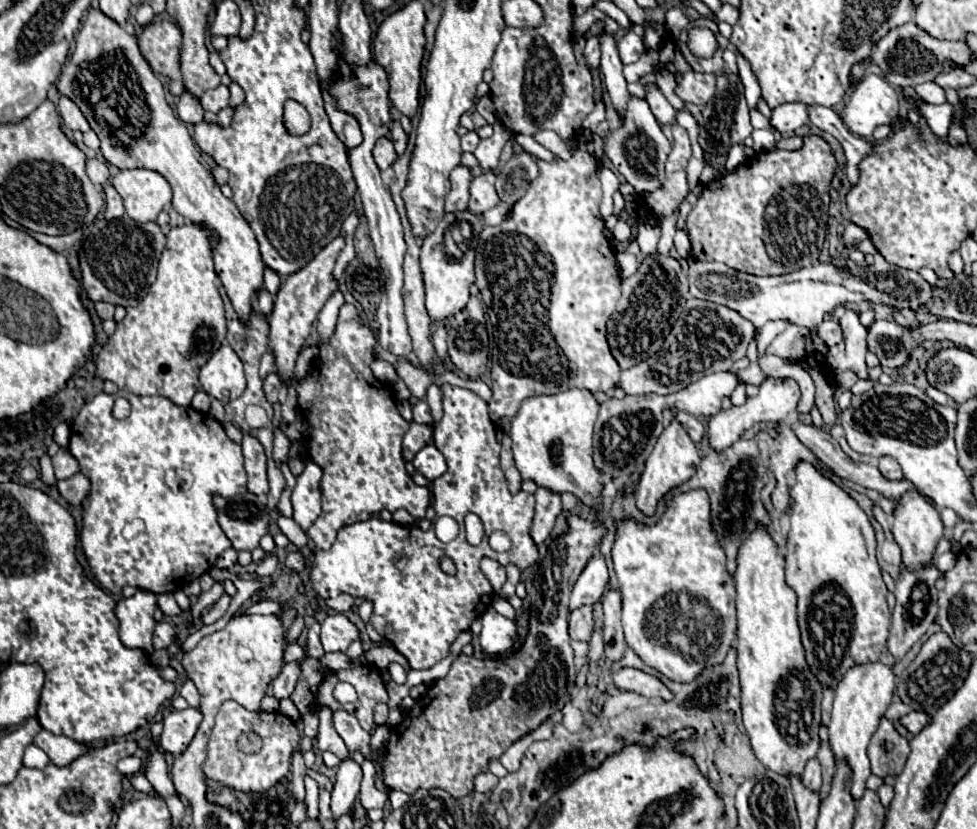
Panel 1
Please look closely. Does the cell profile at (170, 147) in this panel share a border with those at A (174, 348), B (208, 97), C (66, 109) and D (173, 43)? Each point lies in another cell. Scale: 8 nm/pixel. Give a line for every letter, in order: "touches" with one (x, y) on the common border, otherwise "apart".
A: touches (212, 247)
B: apart
C: touches (78, 108)
D: touches (144, 57)

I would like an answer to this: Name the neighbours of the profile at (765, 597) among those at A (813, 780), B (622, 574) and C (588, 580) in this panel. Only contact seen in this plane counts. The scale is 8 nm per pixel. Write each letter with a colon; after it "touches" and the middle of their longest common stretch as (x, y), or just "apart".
A: touches (805, 766)
B: touches (735, 608)
C: apart

